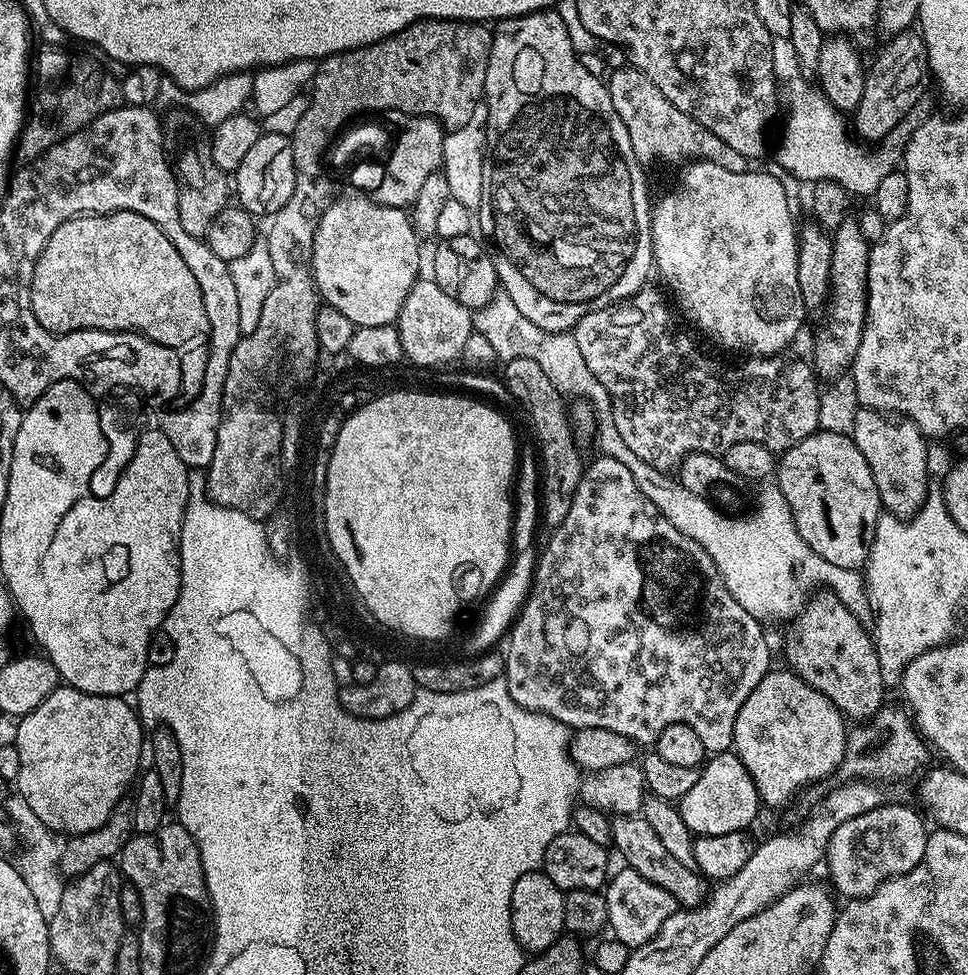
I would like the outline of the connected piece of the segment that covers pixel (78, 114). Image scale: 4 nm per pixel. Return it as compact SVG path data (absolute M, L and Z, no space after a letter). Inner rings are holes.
M44 46L41 49L34 56L34 83L26 105L25 128L32 132L32 152L20 152L20 156L34 158L62 142L64 137L82 130L94 122L94 118L125 105L123 83L111 77L91 55L63 52L65 49L60 46Z

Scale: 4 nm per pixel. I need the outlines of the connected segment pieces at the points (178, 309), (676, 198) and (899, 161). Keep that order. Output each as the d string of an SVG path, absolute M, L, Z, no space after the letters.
M101 212L90 216L75 216L62 222L62 226L58 226L58 230L54 230L54 234L50 234L50 242L46 242L43 254L40 255L34 266L32 309L34 310L34 318L38 318L38 322L47 332L63 334L83 328L97 328L98 331L110 332L134 332L175 350L183 350L182 348L203 349L207 345L208 331L210 330L210 318L206 318L206 305L202 302L202 290L198 290L198 281L194 278L194 270L190 270L190 266L186 266L186 262L182 262L182 254L178 254L174 242L170 242L170 238L166 238L163 230L154 222L150 222L150 218L137 212Z
M693 159L683 165L680 177L676 185L661 198L655 201L652 209L652 259L655 271L660 271L662 279L668 283L672 296L680 308L690 308L690 320L698 331L709 336L720 348L729 348L732 352L748 352L749 357L753 356L774 356L783 353L784 347L795 338L804 324L806 309L802 290L798 290L798 224L792 221L792 208L788 205L788 192L784 189L784 180L781 177L772 175L771 171L735 172L729 168L718 166L709 160Z
M813 90L801 98L794 122L785 126L773 159L789 177L804 180L807 184L820 180L834 181L851 195L867 197L878 188L882 179L903 165L910 138L918 126L929 120L934 111L933 106L922 106L922 101L918 99L902 121L886 134L884 140L877 143L877 149L868 152L865 145L858 143L850 135L849 127L848 130L846 128L845 115L840 113L822 92Z

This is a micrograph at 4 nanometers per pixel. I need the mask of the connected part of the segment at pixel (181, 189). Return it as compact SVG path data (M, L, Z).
M169 107L163 113L160 129L164 135L164 155L168 157L168 164L176 175L178 218L182 218L186 234L207 237L210 222L218 218L224 208L229 207L229 173L222 171L218 162L214 162L209 129L188 107Z

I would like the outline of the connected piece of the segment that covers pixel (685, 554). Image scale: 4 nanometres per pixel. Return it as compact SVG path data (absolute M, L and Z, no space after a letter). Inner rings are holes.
M597 455L593 464L585 467L582 478L578 482L578 490L574 494L574 502L570 502L570 514L562 518L557 528L551 529L552 537L548 545L543 545L536 562L536 574L532 577L532 591L524 602L519 616L516 617L506 636L508 652L504 656L504 675L502 679L508 684L510 698L518 706L531 712L544 712L550 718L568 725L569 729L605 728L614 730L614 734L622 734L630 738L638 746L655 745L658 734L671 724L685 724L690 730L702 738L705 753L726 752L732 748L734 738L734 722L738 718L738 710L742 710L742 702L750 698L750 690L762 682L762 678L770 670L768 664L772 660L772 652L768 649L768 640L764 637L765 625L754 619L740 601L734 598L732 591L726 586L714 558L702 550L702 546L686 538L668 519L661 514L658 506L638 490L638 482L634 482L634 474L609 456Z

